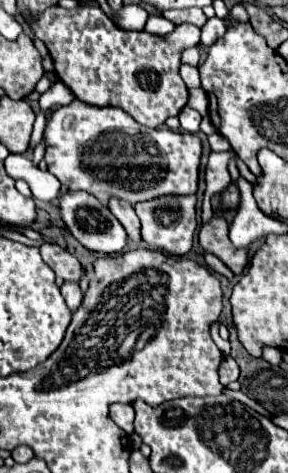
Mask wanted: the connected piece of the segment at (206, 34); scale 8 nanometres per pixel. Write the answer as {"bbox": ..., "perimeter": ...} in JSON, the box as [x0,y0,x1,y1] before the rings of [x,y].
{"bbox":[201,17,227,47],"perimeter":[[[211,17],[211,19],[207,19],[207,23],[201,29],[201,45],[211,47],[215,43],[215,39],[221,39],[225,33],[227,33],[227,19]]]}

